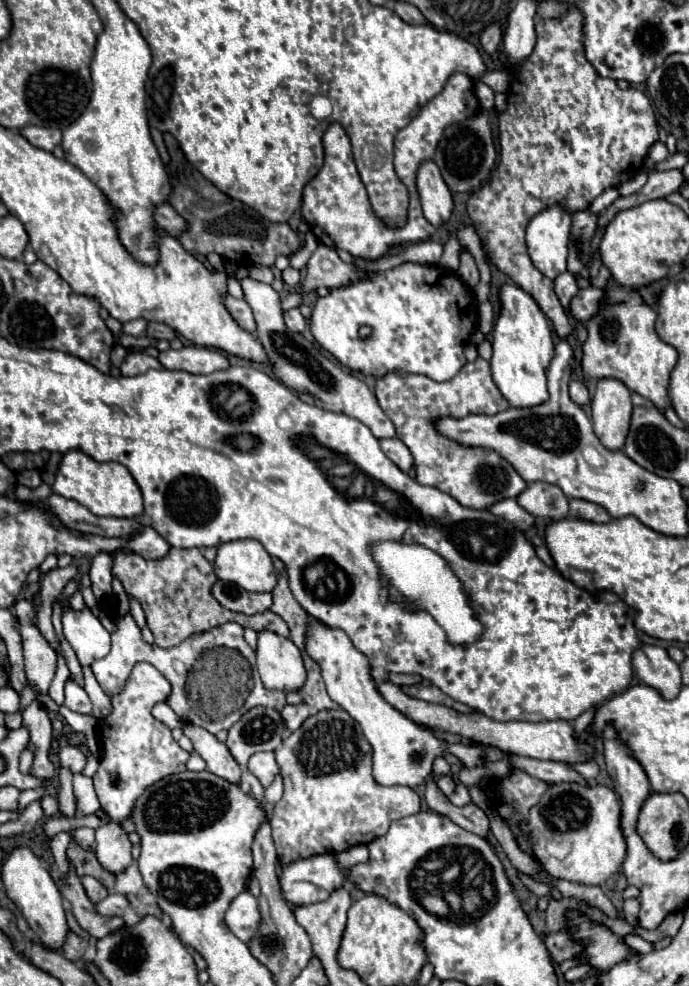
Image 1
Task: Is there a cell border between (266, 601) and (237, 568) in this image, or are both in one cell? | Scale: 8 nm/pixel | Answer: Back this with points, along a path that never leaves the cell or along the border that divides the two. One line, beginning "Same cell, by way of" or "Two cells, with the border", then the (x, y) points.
Two cells, with the border (217, 579), (236, 583), (236, 585), (239, 585), (240, 587), (242, 587), (242, 589), (245, 589), (246, 591), (256, 593), (271, 593)

